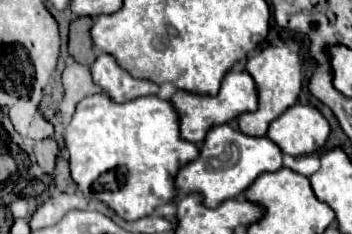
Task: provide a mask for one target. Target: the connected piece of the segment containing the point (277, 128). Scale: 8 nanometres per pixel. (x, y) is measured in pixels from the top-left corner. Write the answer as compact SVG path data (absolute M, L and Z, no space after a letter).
M293 104L267 130L283 154L303 156L319 150L329 136L329 124L321 112L309 104Z

